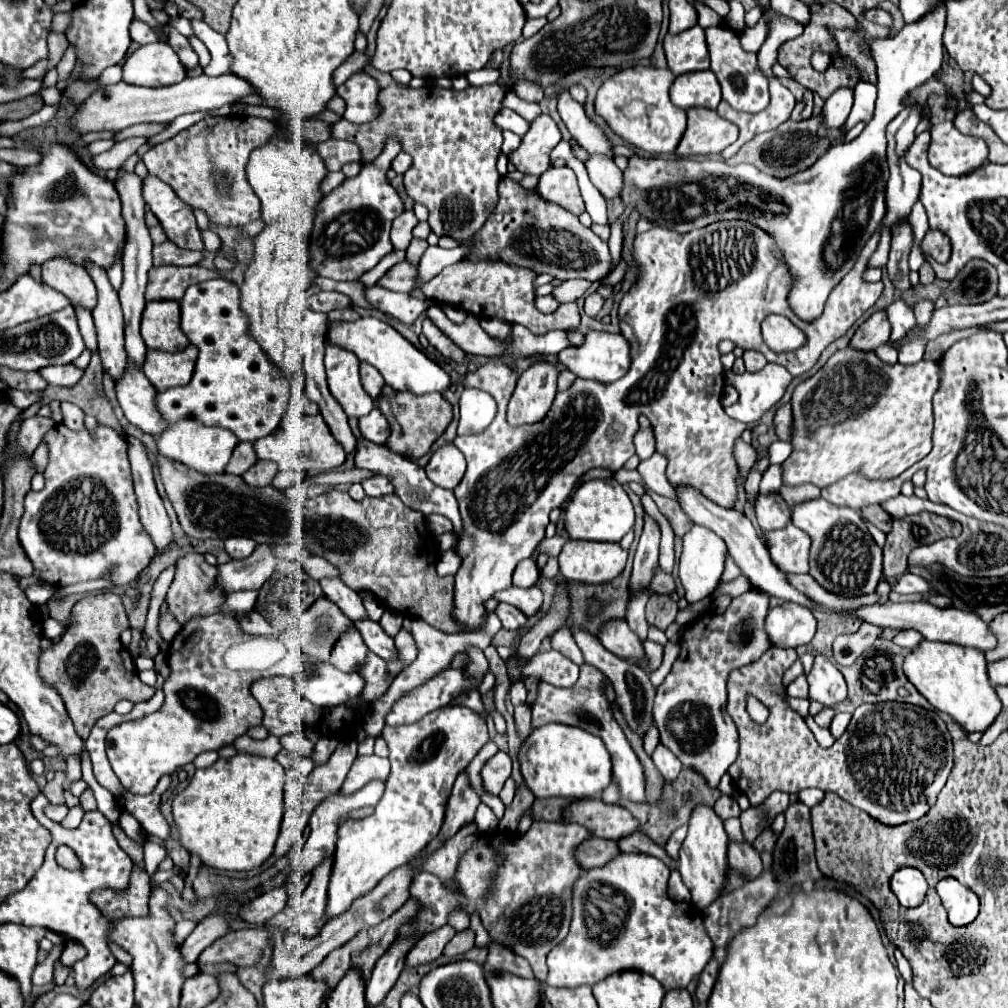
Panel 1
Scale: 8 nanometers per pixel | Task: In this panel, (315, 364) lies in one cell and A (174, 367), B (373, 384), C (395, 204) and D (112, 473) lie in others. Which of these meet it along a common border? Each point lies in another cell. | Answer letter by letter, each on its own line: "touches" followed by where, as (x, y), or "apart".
A: touches (255, 338)
B: apart
C: touches (309, 237)
D: apart

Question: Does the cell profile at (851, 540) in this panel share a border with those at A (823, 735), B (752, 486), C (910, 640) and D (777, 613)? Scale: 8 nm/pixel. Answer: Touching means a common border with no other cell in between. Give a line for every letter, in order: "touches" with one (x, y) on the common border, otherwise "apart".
A: apart
B: apart
C: apart
D: apart

